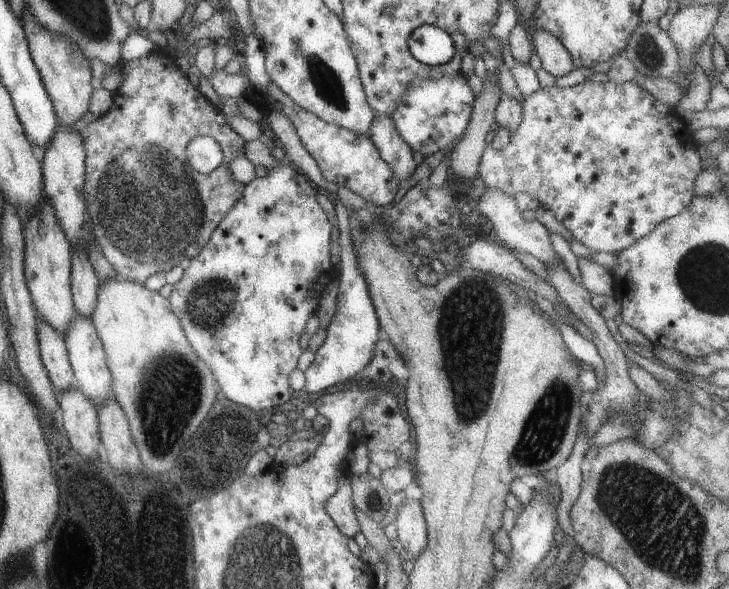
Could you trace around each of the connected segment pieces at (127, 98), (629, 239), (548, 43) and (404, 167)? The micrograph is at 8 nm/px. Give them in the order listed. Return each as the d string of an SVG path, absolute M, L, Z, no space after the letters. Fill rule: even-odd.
M156 46L147 56L143 56L128 61L120 71L123 74L123 80L120 86L113 91L114 100L110 110L102 116L96 117L96 120L88 123L83 129L80 129L84 141L86 151L86 180L84 180L85 203L87 204L87 214L92 221L93 234L100 248L102 248L103 256L110 262L111 266L116 270L118 278L134 281L144 284L145 280L154 273L166 273L176 265L184 265L192 257L198 256L200 251L206 246L210 240L212 233L220 224L223 216L232 208L232 205L243 195L245 184L233 177L229 164L236 157L244 156L245 138L238 134L230 125L229 118L216 105L212 104L200 91L195 88L184 74L179 66L175 63L175 58L165 51L164 47ZM198 136L206 136L218 141L223 150L223 161L221 165L209 172L208 174L196 172L189 163L186 156L186 147Z
M588 78L578 85L566 88L556 86L540 87L535 93L526 98L522 108L524 109L522 122L517 131L511 136L510 142L502 150L496 150L491 144L488 144L485 148L479 164L480 176L486 187L501 190L513 197L518 192L529 194L539 202L540 206L552 210L554 216L571 232L571 236L586 245L590 250L617 253L625 249L628 245L634 244L639 238L651 233L662 221L679 215L695 195L695 180L699 172L704 168L704 162L697 150L694 150L690 144L684 144L682 132L676 132L670 126L670 122L665 120L665 118L670 118L673 108L656 100L646 89L638 86L636 81L625 83L607 81L603 83Z
M538 29L533 39L534 52L541 58L544 70L554 78L570 74L576 68L568 49L553 34Z
M375 116L369 126L369 136L378 147L380 156L392 167L397 176L399 191L405 191L413 184L410 180L417 164L413 148L400 136L390 116Z

